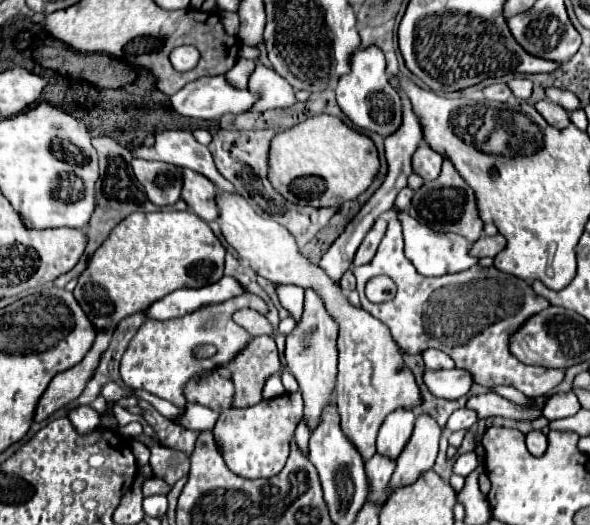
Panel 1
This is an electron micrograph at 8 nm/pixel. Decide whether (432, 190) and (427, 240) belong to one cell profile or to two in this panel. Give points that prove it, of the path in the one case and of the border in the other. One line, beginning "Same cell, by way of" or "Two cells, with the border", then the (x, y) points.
Two cells, with the border (408, 210), (411, 217), (428, 226), (430, 230), (436, 231), (438, 234), (461, 235), (470, 244)

